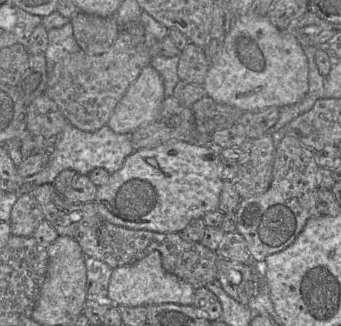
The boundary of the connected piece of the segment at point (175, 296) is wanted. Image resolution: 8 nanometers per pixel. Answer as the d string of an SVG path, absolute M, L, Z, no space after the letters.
M153 251L133 264L112 270L107 298L111 305L139 306L163 303L192 305L194 291L191 284L167 272L162 266L160 253Z

